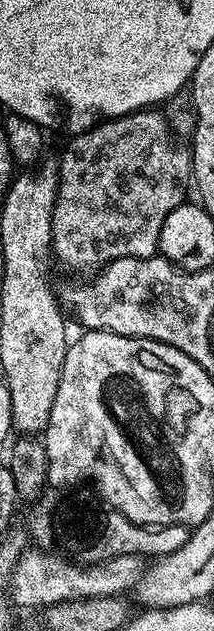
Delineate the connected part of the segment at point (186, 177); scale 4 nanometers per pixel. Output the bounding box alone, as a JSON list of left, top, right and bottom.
[52,107,192,274]

